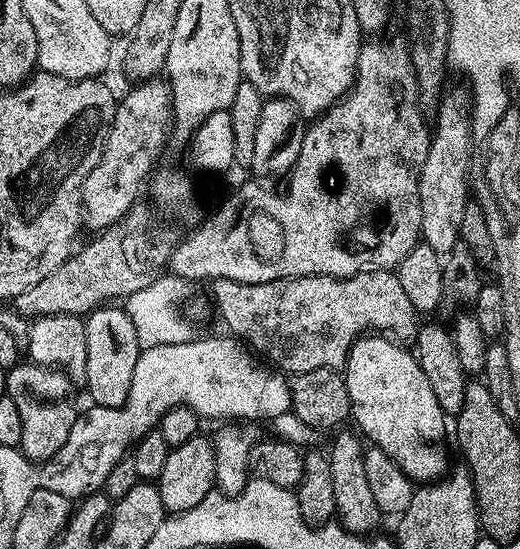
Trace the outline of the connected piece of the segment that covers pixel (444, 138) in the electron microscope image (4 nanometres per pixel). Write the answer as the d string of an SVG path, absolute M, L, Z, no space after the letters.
M447 89L438 104L436 117L438 119L432 122L428 156L418 177L422 229L420 238L439 256L445 256L460 241L458 221L464 216L466 202L472 198L471 187L468 185L468 175L472 169L472 131L467 95L463 91L461 94L458 90Z

